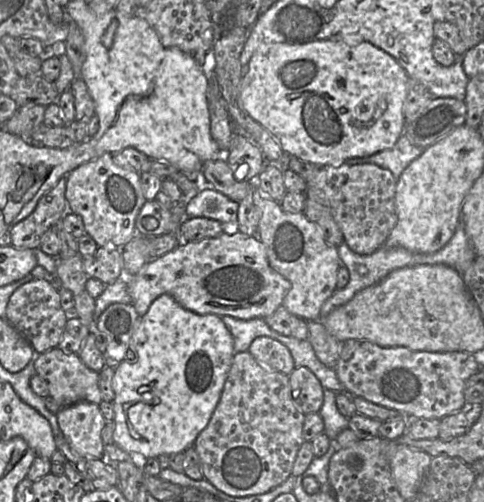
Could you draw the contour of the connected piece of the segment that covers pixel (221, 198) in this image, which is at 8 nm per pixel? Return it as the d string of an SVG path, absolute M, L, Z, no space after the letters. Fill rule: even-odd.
M204 186L186 206L188 218L203 217L223 224L225 229L234 228L239 203L211 187Z

